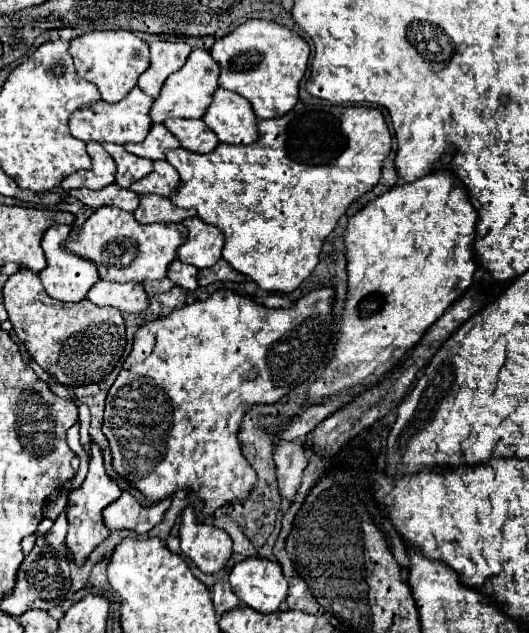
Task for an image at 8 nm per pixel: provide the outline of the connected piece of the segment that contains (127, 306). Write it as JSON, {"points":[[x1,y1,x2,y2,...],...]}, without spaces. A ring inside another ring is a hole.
{"points":[[100,279,90,287,86,299,98,307,110,305,124,313,140,313,148,307,148,295,142,283,132,283,132,281,114,283,108,279]]}

